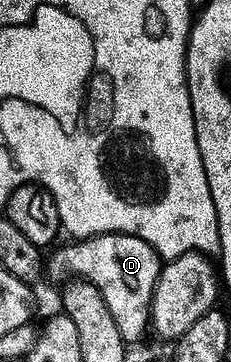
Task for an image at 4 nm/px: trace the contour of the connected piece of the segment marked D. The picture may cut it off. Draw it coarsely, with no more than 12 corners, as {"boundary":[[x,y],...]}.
{"boundary":[[135,235],[52,250],[48,276],[104,298],[124,343],[151,327],[165,266]]}

